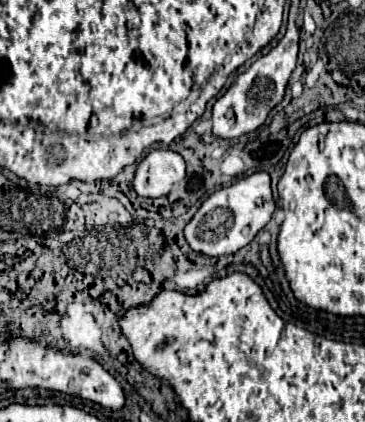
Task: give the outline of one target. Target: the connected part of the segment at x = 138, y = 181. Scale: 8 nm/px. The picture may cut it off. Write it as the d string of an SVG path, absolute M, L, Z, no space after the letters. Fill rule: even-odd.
M156 148L140 162L134 176L134 190L144 198L160 198L166 196L184 176L184 158L178 152Z

